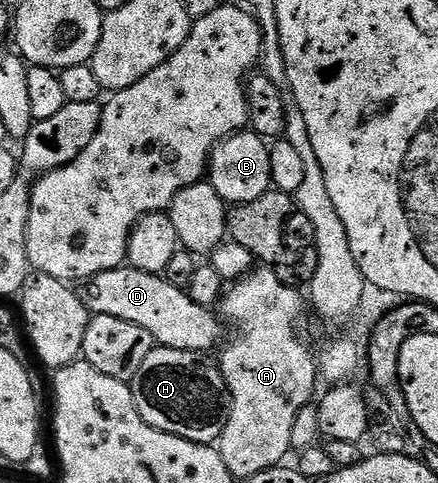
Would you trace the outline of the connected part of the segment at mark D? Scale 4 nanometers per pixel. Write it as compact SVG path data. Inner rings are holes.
M130 266L114 268L105 270L105 274L97 274L92 280L82 281L78 293L81 302L91 311L92 316L109 314L109 318L125 318L125 322L133 322L135 325L149 330L149 334L153 334L156 345L161 348L207 354L210 353L209 350L215 343L218 345L224 339L224 325L221 323L220 317L212 309L193 302L193 298L188 296L184 289L169 286L169 282L163 279L162 275L145 274Z

